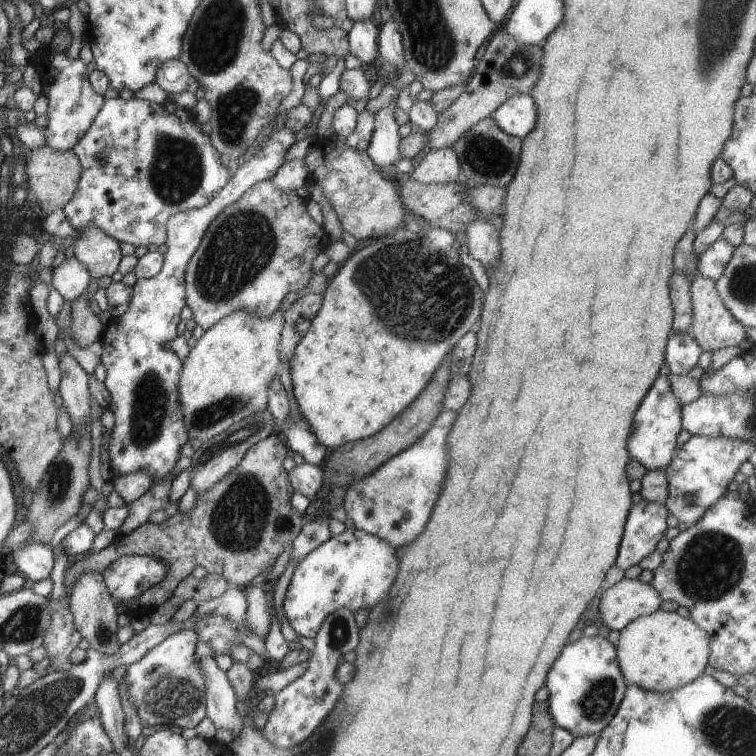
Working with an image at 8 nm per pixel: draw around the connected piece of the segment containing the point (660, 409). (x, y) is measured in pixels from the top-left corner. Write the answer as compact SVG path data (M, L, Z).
M657 375L653 386L641 400L633 422L631 422L631 432L627 440L627 450L637 462L641 464L646 471L661 470L665 468L675 452L675 437L679 434L681 428L681 406L679 399L673 396L671 386L669 386L669 377Z

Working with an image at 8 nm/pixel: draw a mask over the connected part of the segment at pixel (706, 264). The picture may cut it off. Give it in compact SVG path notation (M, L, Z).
M721 238L715 240L699 256L696 266L697 275L716 281L721 276L725 264L729 262L733 249L733 246L725 240Z

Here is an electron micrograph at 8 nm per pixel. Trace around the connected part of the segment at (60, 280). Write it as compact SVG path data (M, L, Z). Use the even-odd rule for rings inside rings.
M75 256L65 258L57 267L52 268L49 287L54 288L65 302L71 302L83 294L89 284L90 274L85 264Z

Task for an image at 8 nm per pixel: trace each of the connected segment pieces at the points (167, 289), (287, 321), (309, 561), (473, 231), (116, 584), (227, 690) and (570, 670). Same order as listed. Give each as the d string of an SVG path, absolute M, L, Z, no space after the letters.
M282 128L273 132L269 140L254 152L248 152L243 164L231 175L227 184L217 192L207 204L201 208L175 212L169 216L165 222L165 246L167 251L163 255L163 264L161 270L148 279L137 279L132 285L131 300L125 312L119 318L111 318L104 326L100 333L99 341L102 344L102 353L100 363L103 365L106 376L103 384L109 393L109 402L105 408L111 410L114 418L114 426L111 429L109 446L107 452L109 455L109 466L111 474L123 476L124 474L133 474L133 472L147 472L153 476L151 484L157 480L165 480L169 472L173 472L173 466L179 459L179 450L181 446L189 440L185 432L183 421L183 408L177 394L177 382L179 382L179 372L181 372L182 362L177 354L171 349L171 342L177 336L175 329L179 323L179 312L185 307L184 276L185 267L189 258L203 238L209 222L225 208L233 204L235 200L241 198L247 188L251 188L256 182L267 180L275 174L275 171L283 163L283 154L285 150L294 143L293 131Z
M320 293L299 294L297 299L283 313L283 328L279 336L279 363L287 364L291 362L293 348L301 336L307 332L309 323L319 308L321 308L322 295Z
M357 528L344 529L297 562L283 596L283 616L295 634L313 638L325 616L333 610L349 608L355 612L361 606L369 608L381 600L387 594L395 572L397 560L384 540Z
M477 218L465 226L464 233L471 258L483 264L493 264L497 260L497 230L493 226Z
M147 555L119 556L102 572L103 582L115 604L123 604L139 596L141 592L157 586L168 566L161 559Z
M201 657L199 668L203 674L205 686L206 717L216 729L229 731L232 738L237 738L243 728L243 718L235 709L236 699L233 688L223 670L217 667L214 657Z
M597 635L593 637L582 636L575 642L565 644L561 648L559 656L553 660L549 672L547 672L545 688L547 688L548 692L545 702L555 727L570 732L574 738L597 735L613 718L614 712L617 712L617 706L621 702L626 688L616 660L616 647L606 638L601 638L601 636Z

